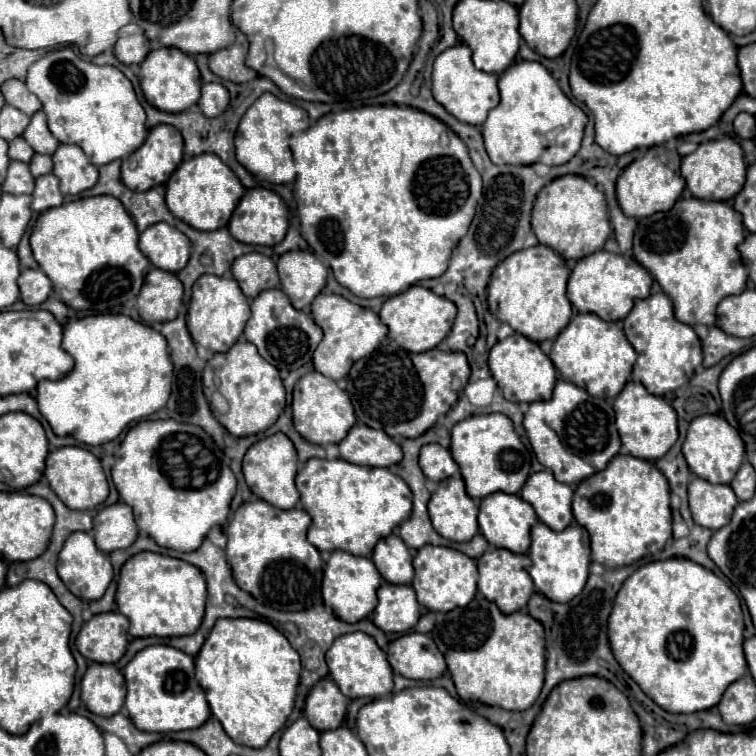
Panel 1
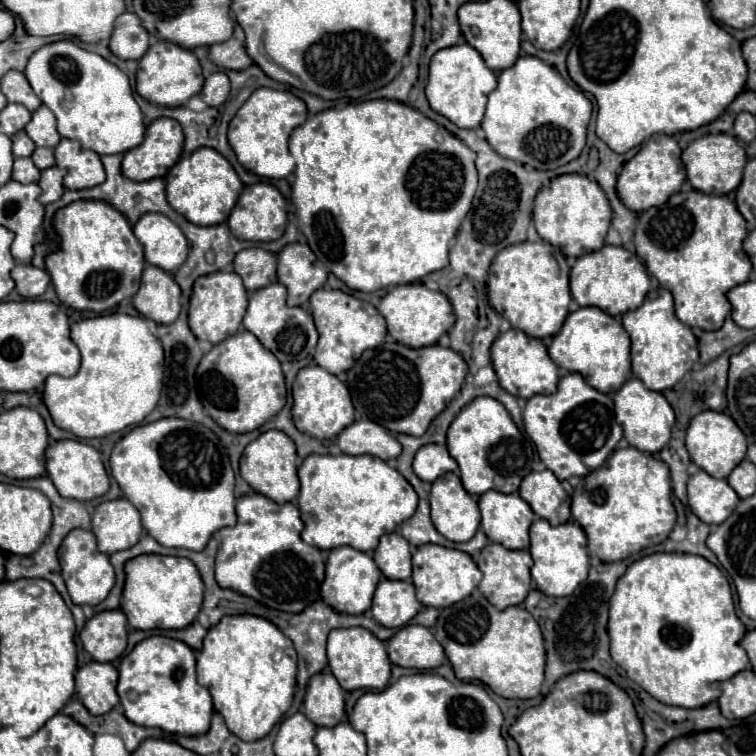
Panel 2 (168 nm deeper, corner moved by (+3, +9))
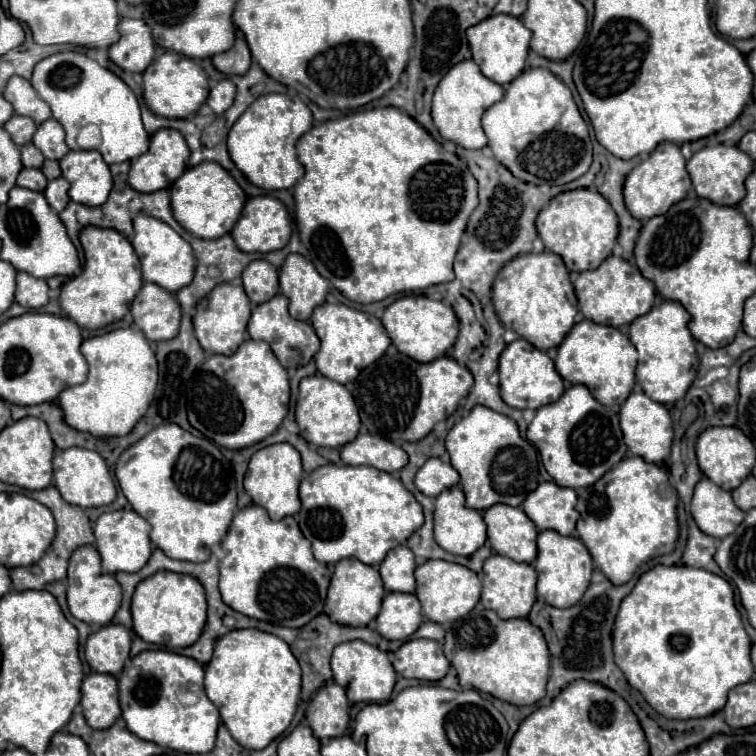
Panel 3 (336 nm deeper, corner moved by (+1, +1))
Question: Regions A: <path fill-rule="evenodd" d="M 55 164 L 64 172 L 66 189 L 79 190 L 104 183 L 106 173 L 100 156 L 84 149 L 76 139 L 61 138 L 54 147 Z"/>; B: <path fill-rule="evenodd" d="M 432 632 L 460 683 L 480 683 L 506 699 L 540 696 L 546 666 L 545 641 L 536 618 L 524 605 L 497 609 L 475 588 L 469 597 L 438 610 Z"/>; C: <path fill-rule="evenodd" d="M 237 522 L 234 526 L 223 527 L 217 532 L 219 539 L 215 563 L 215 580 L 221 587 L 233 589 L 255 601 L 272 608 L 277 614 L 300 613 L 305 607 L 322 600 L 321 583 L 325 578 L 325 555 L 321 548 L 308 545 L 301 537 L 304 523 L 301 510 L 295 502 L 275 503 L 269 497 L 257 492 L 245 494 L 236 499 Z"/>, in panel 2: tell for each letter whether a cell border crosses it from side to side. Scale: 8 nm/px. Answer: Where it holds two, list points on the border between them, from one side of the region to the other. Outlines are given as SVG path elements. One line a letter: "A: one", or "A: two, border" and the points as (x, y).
A: one
B: one
C: one

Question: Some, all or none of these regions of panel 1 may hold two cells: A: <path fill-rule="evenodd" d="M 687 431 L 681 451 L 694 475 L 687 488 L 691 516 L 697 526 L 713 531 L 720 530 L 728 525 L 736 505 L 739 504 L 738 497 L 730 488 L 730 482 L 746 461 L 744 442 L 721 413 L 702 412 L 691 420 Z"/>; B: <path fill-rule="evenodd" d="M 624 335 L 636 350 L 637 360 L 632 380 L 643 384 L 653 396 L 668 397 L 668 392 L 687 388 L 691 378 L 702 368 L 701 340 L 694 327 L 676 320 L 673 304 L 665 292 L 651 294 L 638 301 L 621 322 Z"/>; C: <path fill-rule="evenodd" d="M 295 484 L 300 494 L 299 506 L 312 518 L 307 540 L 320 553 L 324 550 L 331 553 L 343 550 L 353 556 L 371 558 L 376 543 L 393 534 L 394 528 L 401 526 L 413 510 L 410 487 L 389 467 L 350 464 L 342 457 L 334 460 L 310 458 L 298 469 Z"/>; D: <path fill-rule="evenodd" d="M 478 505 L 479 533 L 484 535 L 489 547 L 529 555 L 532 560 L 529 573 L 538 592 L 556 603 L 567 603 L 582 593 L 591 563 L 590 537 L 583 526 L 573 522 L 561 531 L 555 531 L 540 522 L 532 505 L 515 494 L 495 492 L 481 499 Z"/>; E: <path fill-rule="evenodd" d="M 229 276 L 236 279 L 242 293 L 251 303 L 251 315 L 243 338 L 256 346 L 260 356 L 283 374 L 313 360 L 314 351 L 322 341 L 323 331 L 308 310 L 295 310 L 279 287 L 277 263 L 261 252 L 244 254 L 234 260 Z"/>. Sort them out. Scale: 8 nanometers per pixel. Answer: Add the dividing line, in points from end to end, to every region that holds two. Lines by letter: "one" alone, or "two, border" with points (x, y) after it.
A: two, border (694, 476), (701, 477), (712, 483), (729, 485)
B: one
C: one
D: two, border (537, 519), (530, 528), (529, 554)
E: two, border (278, 287), (263, 289), (250, 300)

